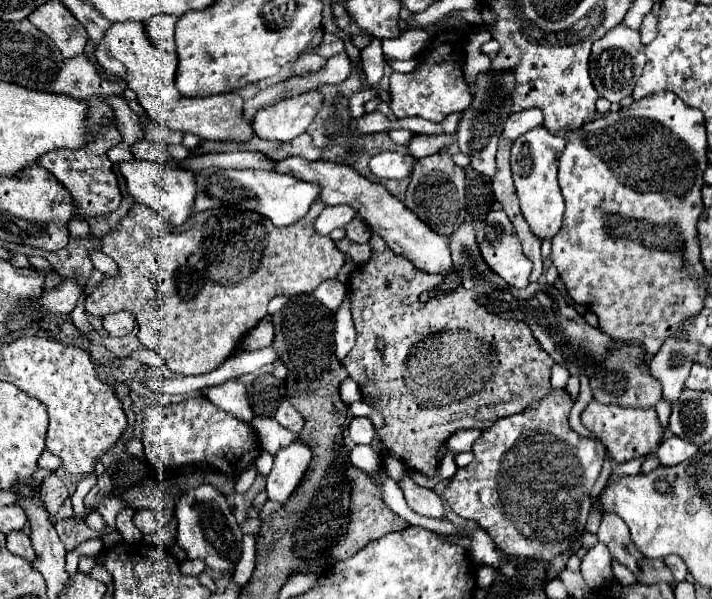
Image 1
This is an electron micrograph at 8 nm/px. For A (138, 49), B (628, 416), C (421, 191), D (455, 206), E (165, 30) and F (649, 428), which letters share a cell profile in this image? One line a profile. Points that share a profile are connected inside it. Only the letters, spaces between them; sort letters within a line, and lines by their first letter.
A
B F
C D
E

